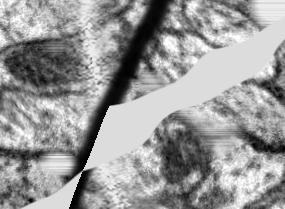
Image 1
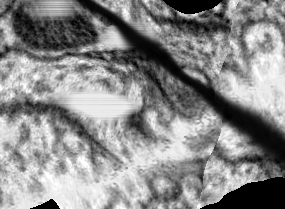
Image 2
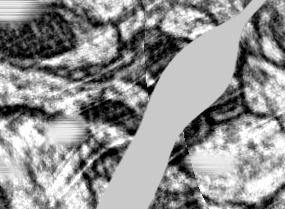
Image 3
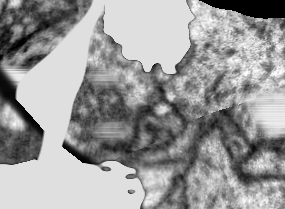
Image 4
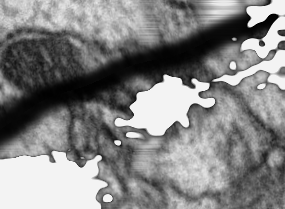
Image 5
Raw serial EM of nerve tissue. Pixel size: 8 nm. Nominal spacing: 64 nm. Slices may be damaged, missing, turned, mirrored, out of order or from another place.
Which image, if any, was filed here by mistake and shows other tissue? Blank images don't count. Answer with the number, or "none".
4

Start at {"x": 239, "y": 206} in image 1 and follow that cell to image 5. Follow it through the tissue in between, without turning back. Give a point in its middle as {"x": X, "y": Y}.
{"x": 197, "y": 161}

